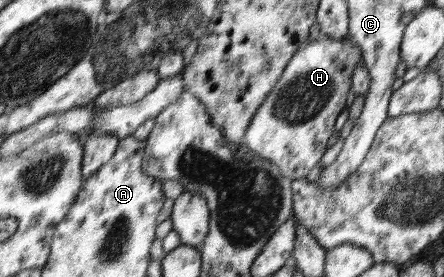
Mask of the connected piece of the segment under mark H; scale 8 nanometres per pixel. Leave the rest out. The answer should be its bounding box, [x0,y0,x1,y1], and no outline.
[243,36,364,182]

